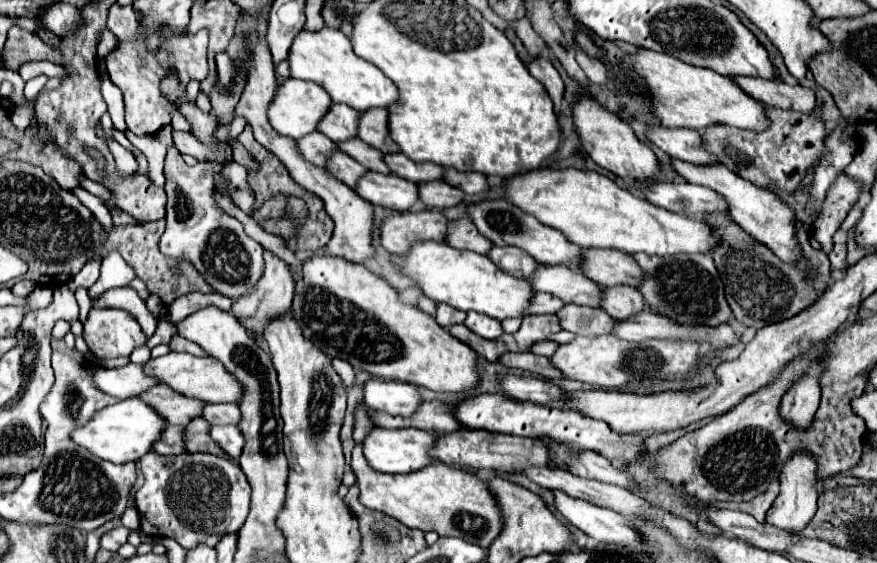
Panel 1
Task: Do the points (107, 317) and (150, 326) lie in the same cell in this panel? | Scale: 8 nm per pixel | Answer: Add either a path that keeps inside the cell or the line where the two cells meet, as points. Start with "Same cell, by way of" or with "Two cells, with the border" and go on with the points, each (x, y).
Two cells, with the border (93, 307), (126, 310), (126, 312), (134, 316), (142, 327), (144, 334), (149, 337)

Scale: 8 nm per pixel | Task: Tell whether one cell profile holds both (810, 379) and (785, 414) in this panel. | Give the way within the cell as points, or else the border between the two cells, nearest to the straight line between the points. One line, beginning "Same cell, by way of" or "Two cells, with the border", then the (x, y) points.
Same cell, by way of (793, 413), (786, 415)

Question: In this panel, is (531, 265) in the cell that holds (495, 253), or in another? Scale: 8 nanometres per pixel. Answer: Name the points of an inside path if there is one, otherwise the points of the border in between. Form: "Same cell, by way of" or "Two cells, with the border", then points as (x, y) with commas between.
Same cell, by way of (520, 254)

